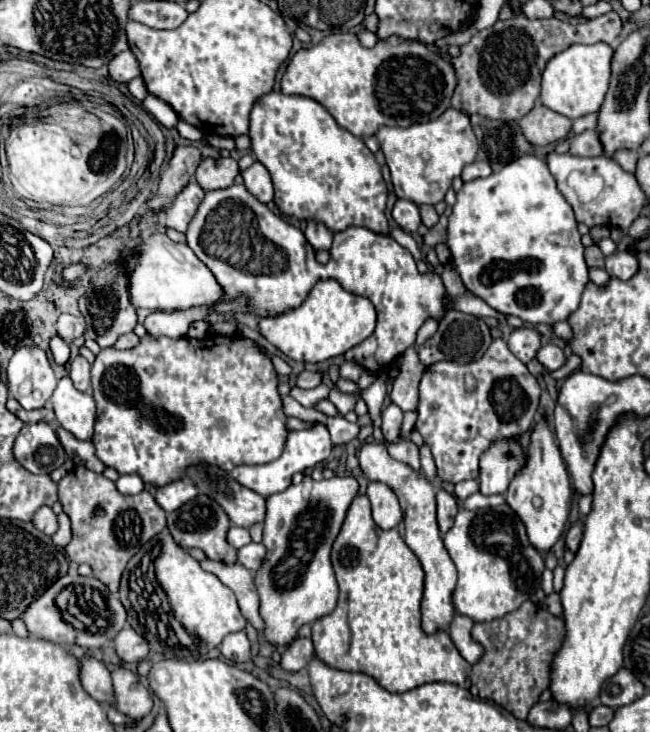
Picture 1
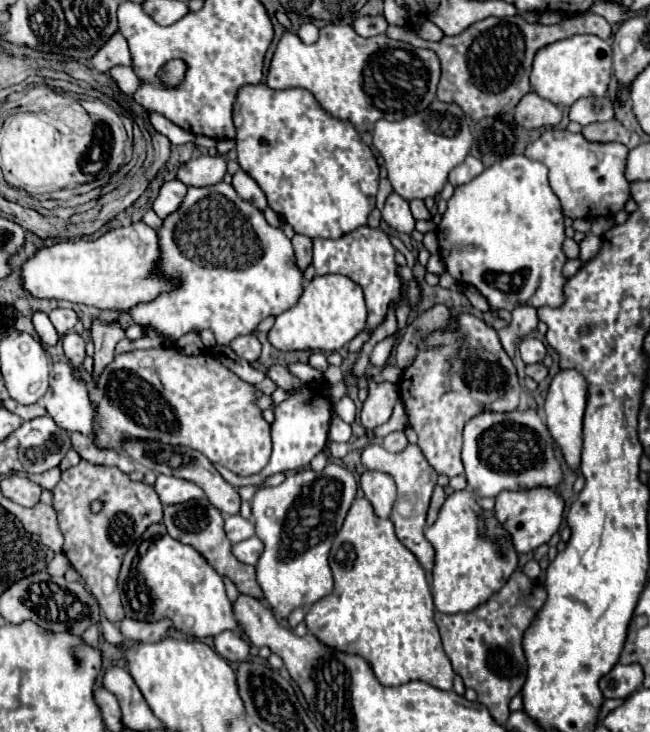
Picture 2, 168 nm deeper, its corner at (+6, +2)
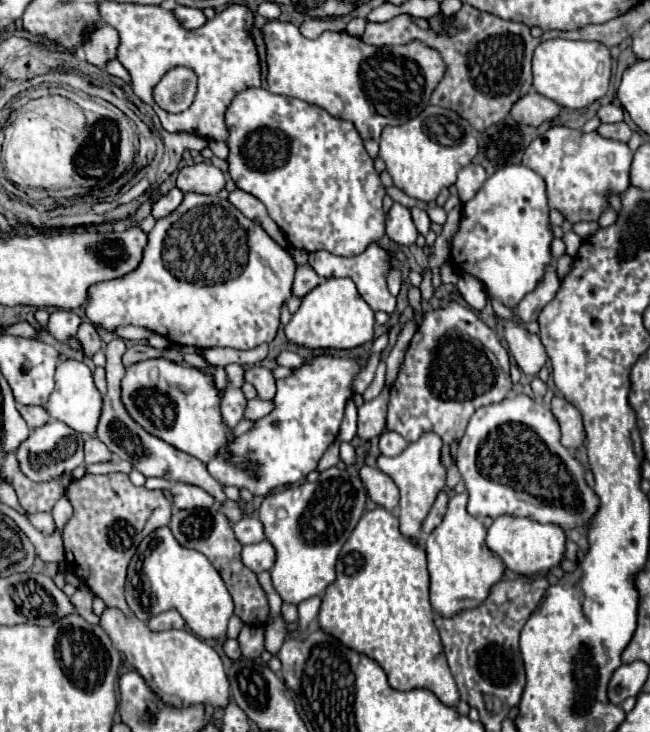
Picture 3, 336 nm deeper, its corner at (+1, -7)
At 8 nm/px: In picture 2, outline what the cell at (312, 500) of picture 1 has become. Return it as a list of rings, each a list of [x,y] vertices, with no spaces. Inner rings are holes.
[[[328,461],[320,473],[304,469],[286,477],[278,487],[264,487],[254,495],[252,517],[256,535],[264,541],[256,575],[278,621],[288,617],[292,609],[312,605],[332,591],[328,553],[356,497],[356,489],[354,475],[346,467]]]

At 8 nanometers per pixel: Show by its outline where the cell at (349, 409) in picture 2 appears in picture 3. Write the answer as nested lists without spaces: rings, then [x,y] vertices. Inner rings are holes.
[[[353,400],[347,402],[347,408],[345,408],[345,416],[343,416],[343,422],[341,422],[341,430],[339,430],[339,440],[341,442],[351,442],[353,436],[357,434],[357,406],[353,404]]]

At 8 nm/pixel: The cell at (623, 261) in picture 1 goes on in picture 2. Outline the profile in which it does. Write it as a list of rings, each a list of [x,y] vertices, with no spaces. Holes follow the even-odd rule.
[[[586,233],[586,237],[578,245],[580,245],[580,255],[578,255],[580,261],[592,259],[600,251],[600,239],[596,235],[592,235],[592,233]]]

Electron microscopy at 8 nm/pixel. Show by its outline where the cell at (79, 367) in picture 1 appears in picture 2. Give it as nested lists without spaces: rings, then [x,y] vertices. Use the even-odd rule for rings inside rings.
[[[66,333],[64,339],[62,339],[62,345],[64,345],[64,353],[66,353],[66,357],[70,359],[74,371],[78,373],[84,357],[86,357],[86,353],[84,353],[86,343],[84,343],[82,335],[80,335],[80,333]]]

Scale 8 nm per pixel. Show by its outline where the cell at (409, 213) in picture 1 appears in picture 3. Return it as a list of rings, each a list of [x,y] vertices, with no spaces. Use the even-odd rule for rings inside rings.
[[[397,202],[389,210],[385,226],[387,226],[387,236],[397,244],[411,246],[411,244],[415,244],[415,240],[419,236],[417,228],[411,220],[411,212],[405,206],[397,204]]]

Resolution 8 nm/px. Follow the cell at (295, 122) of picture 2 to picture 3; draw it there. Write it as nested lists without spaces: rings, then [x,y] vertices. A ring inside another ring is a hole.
[[[265,88],[239,92],[227,108],[225,122],[229,130],[227,162],[231,178],[237,188],[253,194],[265,204],[269,216],[283,230],[291,246],[307,252],[327,250],[337,256],[355,256],[385,234],[385,188],[373,168],[373,158],[367,154],[363,140],[351,122],[335,118],[305,100],[277,96]]]

